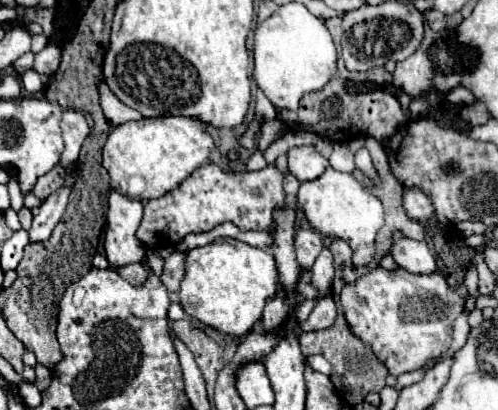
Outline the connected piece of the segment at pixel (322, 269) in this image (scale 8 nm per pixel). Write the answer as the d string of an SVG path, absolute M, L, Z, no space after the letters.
M323 248L323 252L319 254L319 258L311 268L311 284L317 290L315 296L317 300L321 300L331 292L331 282L333 282L333 256L327 248Z

